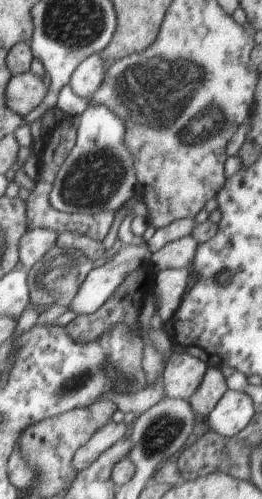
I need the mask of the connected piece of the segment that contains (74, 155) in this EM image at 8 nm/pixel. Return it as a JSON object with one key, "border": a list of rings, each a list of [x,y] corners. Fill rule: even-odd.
{"border":[[[89,105],[79,116],[76,144],[57,172],[50,204],[57,212],[97,215],[118,211],[132,197],[138,197],[134,159],[126,146],[127,126],[123,118],[106,105]]]}

